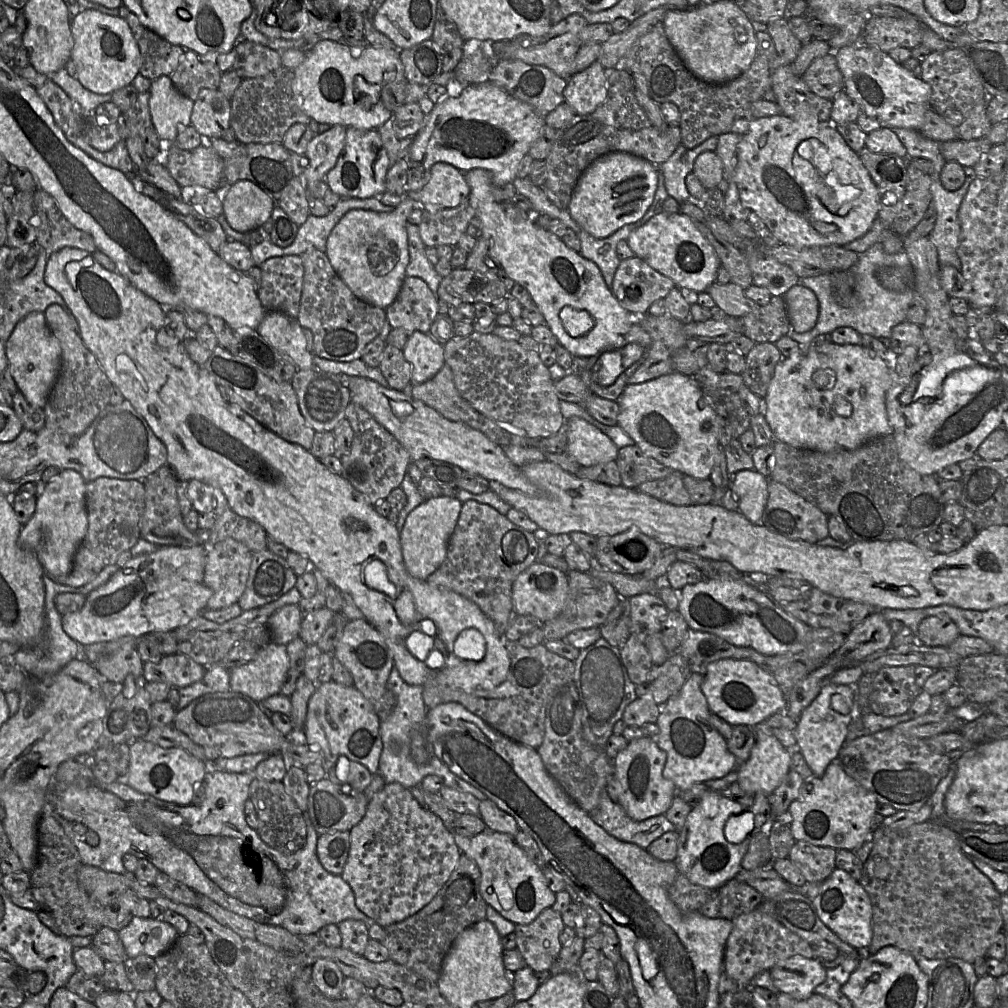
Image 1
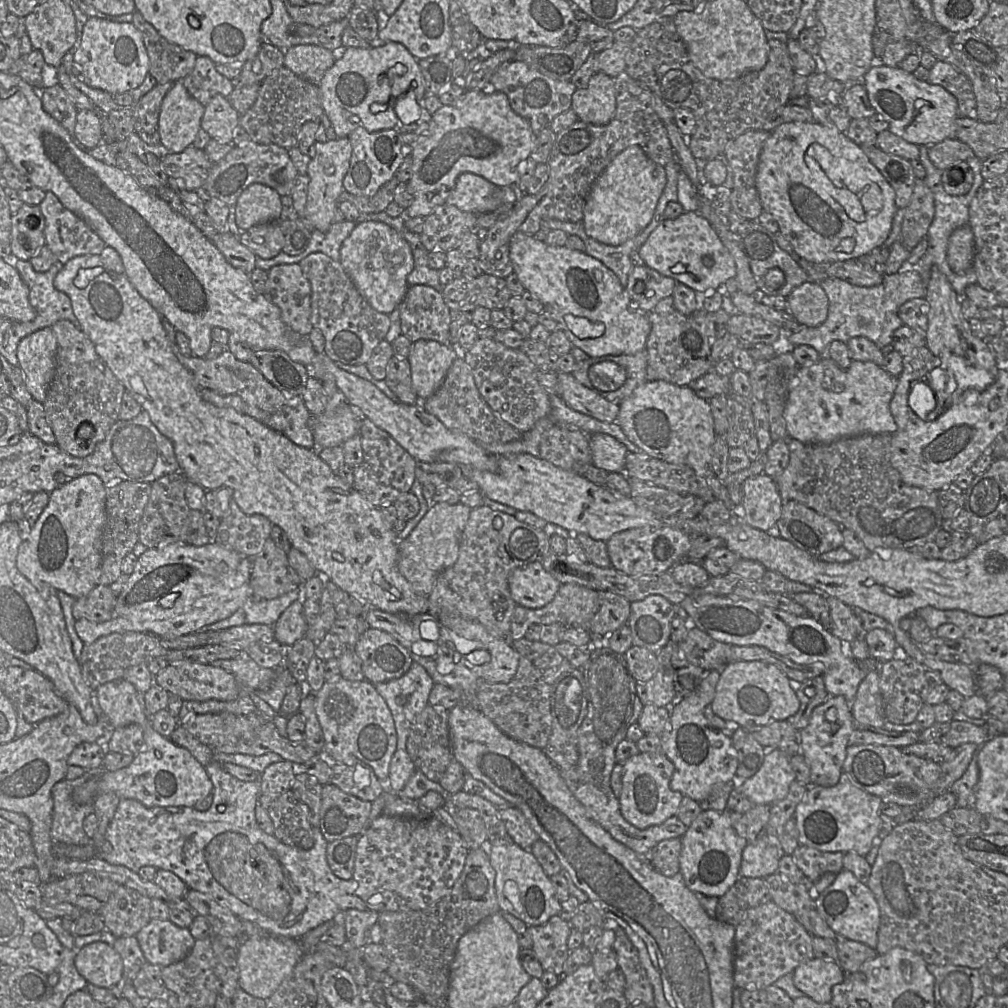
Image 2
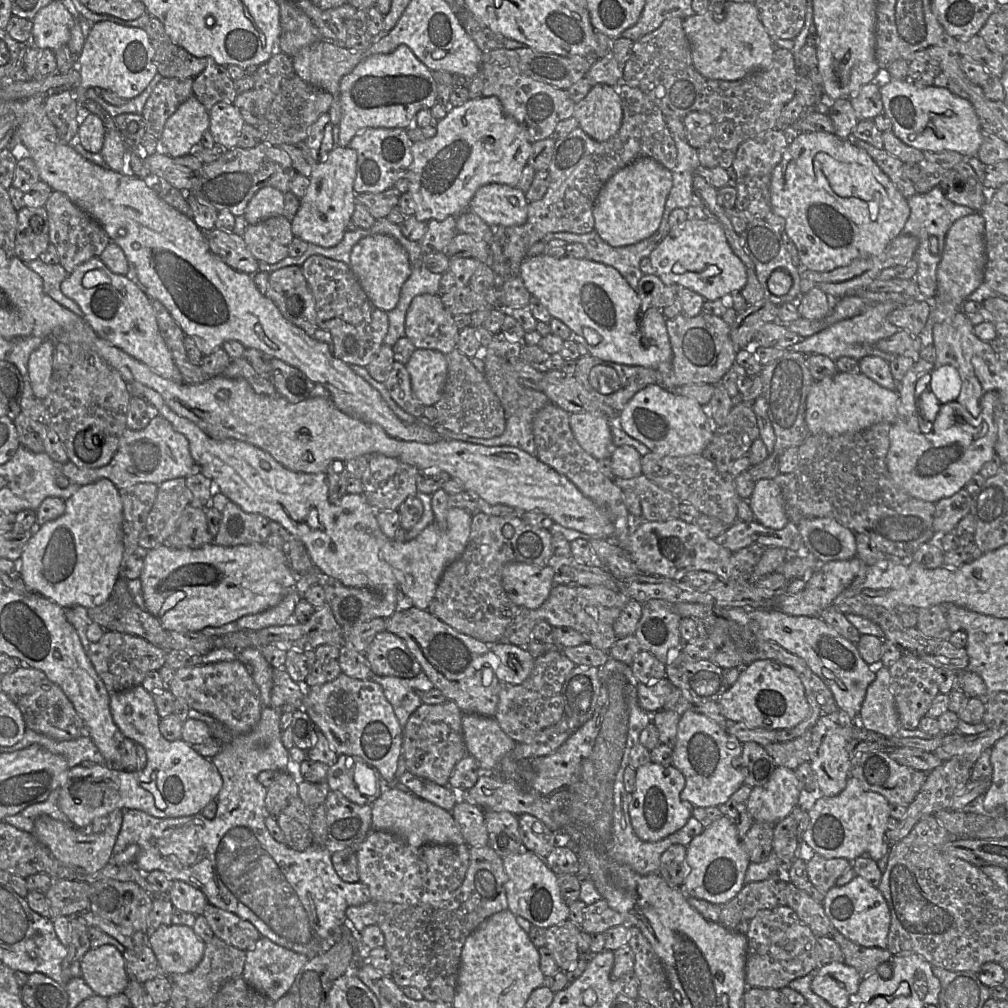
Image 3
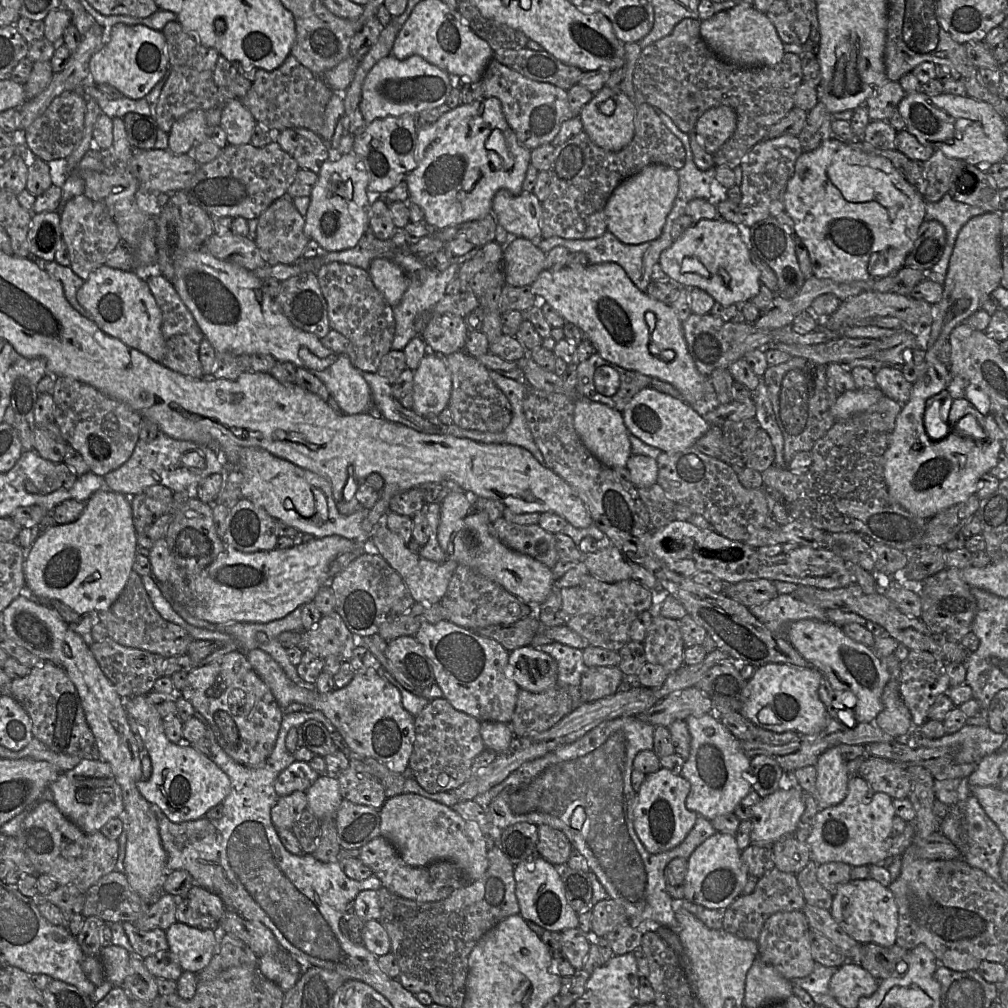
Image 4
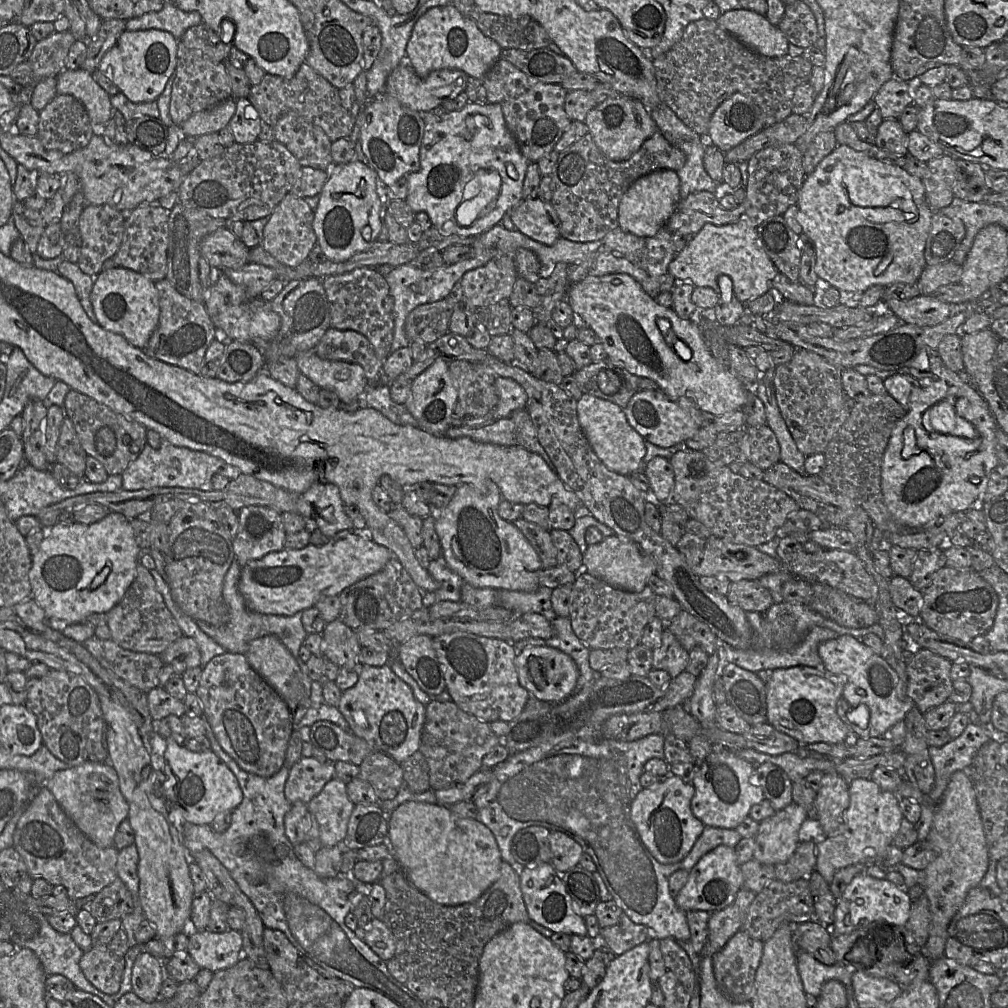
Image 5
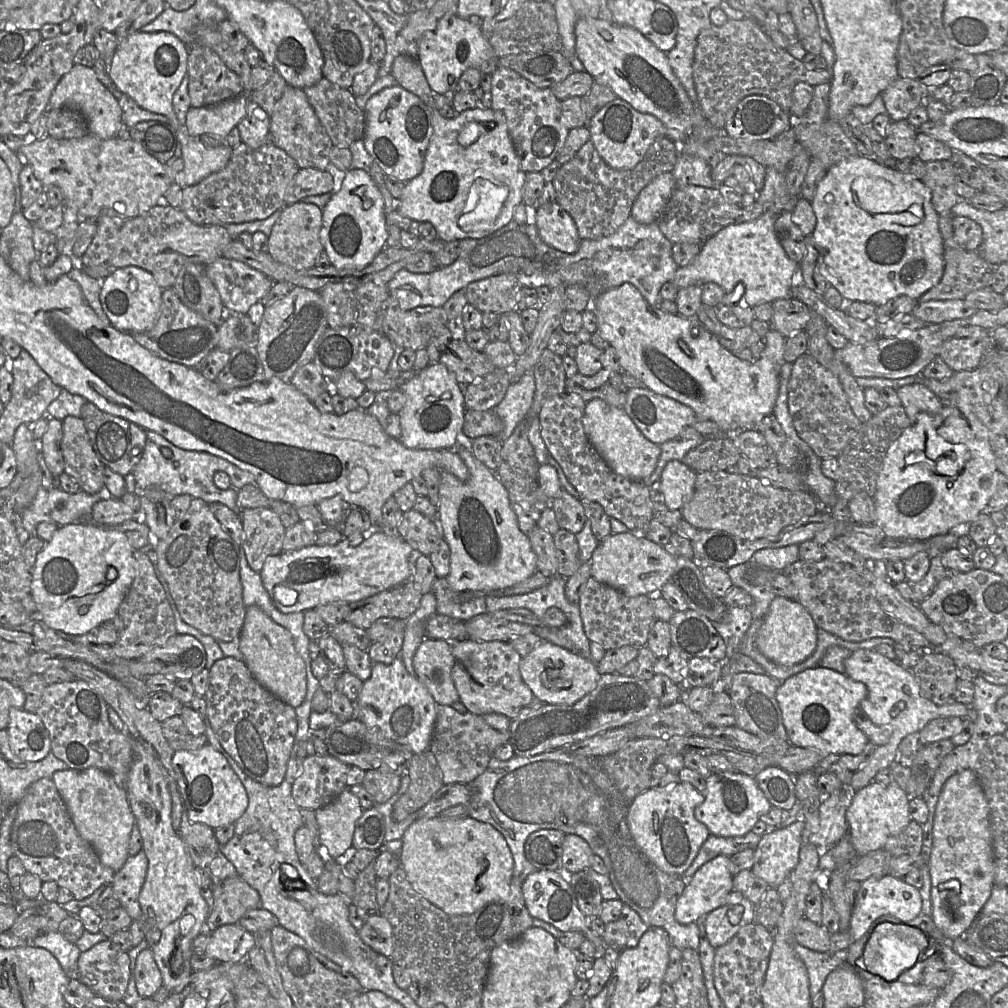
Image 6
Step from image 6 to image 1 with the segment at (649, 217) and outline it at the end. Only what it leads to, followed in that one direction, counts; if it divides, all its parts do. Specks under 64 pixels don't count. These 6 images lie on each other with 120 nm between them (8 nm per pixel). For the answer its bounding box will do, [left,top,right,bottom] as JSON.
[568,152,658,238]

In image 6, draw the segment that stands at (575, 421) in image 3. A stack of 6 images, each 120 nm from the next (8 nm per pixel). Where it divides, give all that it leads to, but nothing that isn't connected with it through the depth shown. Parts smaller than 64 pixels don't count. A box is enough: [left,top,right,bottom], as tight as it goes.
[582,399,661,481]

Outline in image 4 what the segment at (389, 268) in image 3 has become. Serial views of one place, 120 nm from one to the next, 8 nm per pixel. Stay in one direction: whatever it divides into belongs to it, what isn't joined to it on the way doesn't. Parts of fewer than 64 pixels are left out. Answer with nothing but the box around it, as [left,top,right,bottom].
[367,258,407,307]

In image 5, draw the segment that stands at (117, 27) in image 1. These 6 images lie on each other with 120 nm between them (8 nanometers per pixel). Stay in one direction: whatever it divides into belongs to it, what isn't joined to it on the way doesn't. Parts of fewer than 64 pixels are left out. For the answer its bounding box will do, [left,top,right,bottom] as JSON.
[98,29,178,102]

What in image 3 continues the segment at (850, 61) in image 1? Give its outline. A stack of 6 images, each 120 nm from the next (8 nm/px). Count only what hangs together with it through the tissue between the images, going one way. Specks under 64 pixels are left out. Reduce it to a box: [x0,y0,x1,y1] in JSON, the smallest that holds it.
[880,79,982,157]

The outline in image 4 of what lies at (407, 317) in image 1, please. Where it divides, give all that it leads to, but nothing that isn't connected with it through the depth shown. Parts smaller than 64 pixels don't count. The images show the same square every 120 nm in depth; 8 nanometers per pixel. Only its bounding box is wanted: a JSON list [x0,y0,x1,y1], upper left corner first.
[420,314,468,357]

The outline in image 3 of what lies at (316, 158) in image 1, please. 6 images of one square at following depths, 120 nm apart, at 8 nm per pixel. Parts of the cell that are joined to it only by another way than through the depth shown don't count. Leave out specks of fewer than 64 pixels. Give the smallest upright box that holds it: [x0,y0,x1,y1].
[291,145,357,247]

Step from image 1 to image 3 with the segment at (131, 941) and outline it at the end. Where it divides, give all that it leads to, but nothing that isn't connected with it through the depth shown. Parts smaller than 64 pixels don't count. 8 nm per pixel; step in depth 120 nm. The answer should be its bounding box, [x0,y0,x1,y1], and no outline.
[148,923,206,975]

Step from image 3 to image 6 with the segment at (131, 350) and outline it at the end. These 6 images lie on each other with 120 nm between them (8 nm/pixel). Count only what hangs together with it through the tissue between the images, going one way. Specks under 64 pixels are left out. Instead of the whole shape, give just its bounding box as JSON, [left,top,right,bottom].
[100,266,162,333]

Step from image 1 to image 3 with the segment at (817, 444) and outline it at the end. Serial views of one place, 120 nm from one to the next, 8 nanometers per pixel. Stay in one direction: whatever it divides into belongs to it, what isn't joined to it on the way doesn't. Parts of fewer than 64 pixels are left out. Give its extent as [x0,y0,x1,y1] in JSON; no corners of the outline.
[805,372,898,435]

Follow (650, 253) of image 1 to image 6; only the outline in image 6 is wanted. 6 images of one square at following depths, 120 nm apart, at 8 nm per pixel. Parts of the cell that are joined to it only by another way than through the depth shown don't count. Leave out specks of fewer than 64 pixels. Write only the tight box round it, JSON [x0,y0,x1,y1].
[672,213,799,308]

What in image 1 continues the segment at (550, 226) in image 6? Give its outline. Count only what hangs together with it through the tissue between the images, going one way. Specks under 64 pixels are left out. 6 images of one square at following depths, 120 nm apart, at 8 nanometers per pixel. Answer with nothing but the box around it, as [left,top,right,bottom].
[406,163,470,214]

